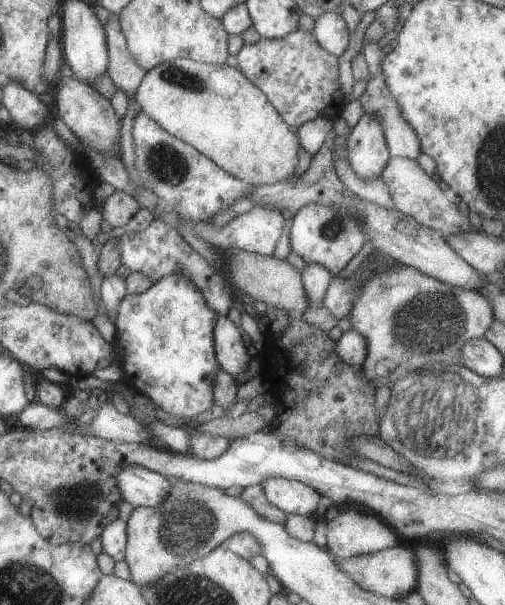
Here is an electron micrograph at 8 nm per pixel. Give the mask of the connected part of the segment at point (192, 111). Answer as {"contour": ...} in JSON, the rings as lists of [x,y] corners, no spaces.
{"contour":[[[179,58],[147,71],[136,102],[169,133],[187,141],[224,172],[252,186],[287,181],[300,162],[298,133],[282,120],[266,95],[238,67]]]}

